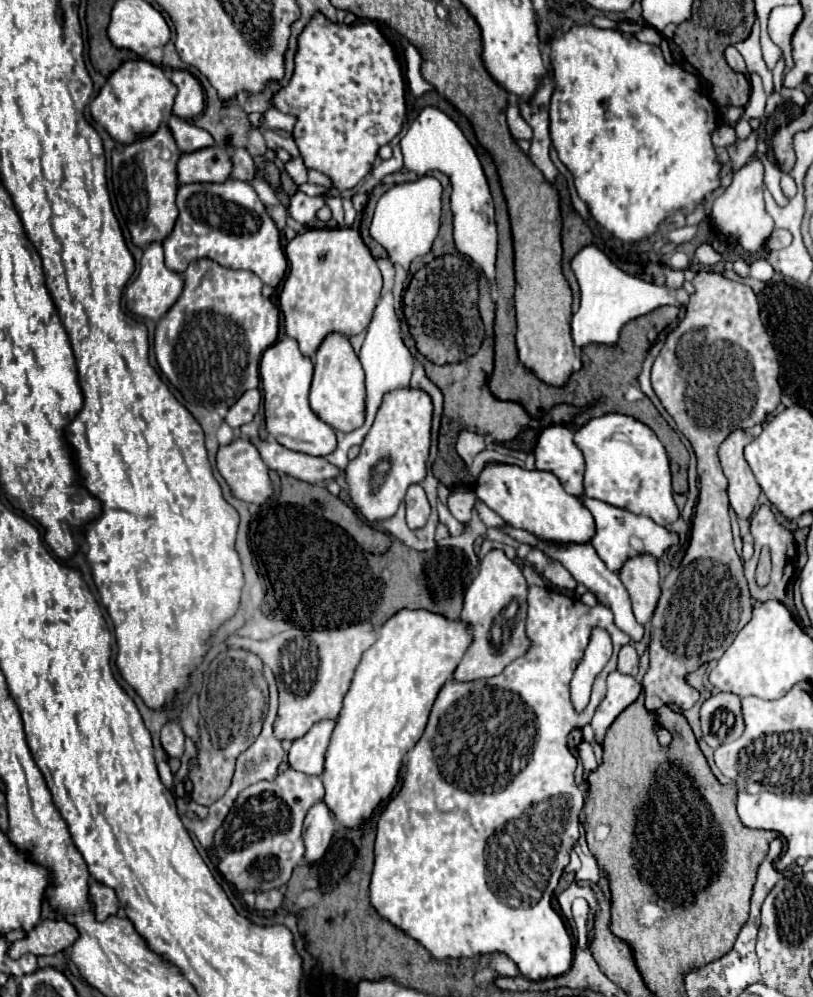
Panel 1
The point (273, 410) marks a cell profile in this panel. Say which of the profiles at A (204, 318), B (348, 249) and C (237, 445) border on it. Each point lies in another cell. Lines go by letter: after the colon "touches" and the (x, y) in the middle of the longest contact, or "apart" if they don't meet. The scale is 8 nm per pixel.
A: touches (261, 357)
B: touches (297, 344)
C: apart

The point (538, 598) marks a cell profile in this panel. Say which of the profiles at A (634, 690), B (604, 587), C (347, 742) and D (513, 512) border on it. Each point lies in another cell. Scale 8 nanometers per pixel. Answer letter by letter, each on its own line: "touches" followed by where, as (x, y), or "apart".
A: touches (603, 697)
B: touches (614, 621)
C: touches (427, 717)
D: apart

